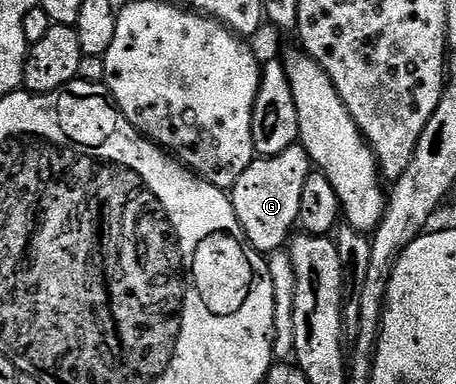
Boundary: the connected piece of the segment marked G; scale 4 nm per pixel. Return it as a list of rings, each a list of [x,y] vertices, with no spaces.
[[[300,145],[289,147],[279,155],[255,158],[248,169],[244,169],[240,181],[236,181],[232,189],[230,203],[240,221],[242,232],[257,251],[269,253],[287,246],[295,230],[293,227],[298,223],[300,197],[304,193],[304,181],[311,170],[308,153]]]

